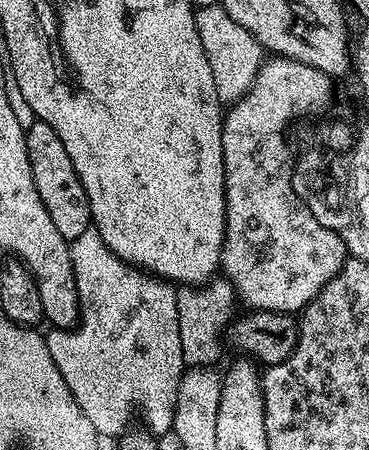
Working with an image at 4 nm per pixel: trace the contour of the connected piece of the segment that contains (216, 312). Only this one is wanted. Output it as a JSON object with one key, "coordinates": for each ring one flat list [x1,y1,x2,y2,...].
{"coordinates":[[213,279,211,281,205,281,203,285,194,285,191,287,180,287,176,290,176,302,178,303,178,339,182,339,182,355,184,356,185,366,188,367,212,367,217,363,216,360,220,357,220,341,222,345,222,338,226,333,226,326,233,320,234,314,238,309,238,298,236,291,233,289,232,284,226,279]]}

